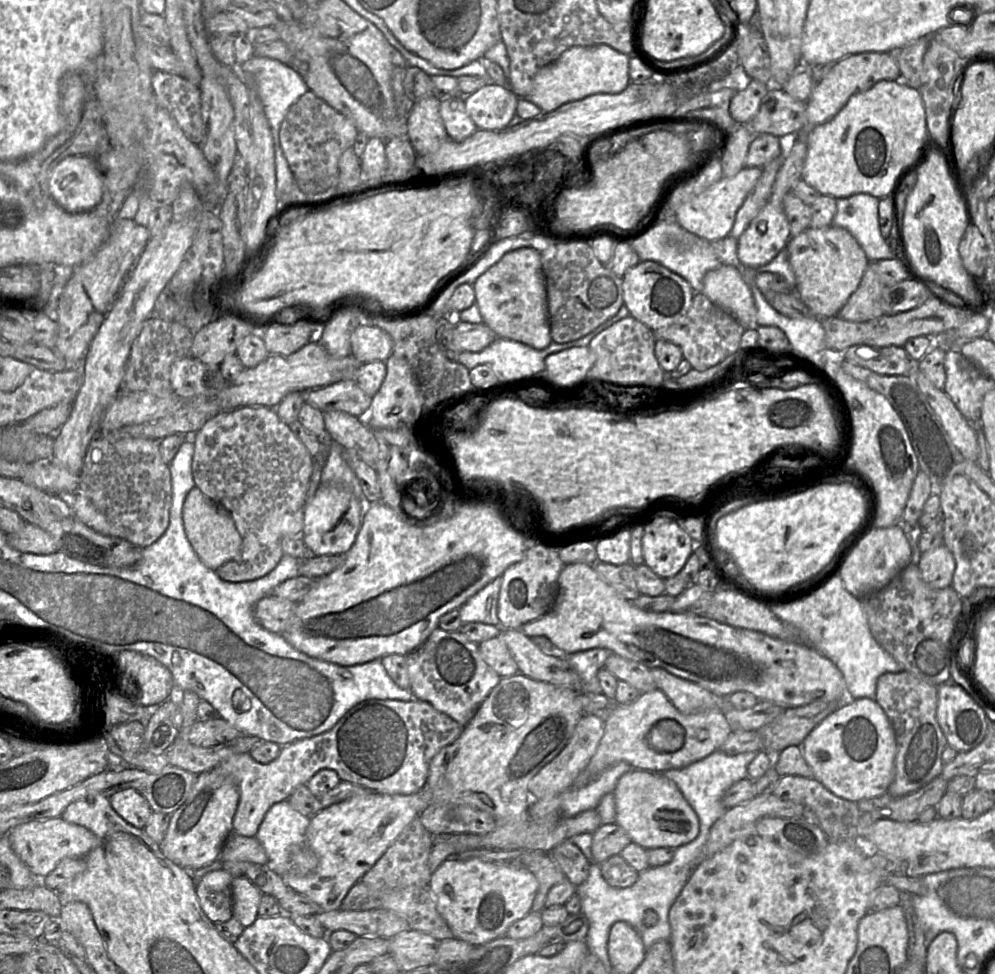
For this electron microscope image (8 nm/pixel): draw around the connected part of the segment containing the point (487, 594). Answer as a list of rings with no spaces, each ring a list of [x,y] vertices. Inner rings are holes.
[[[501,576],[495,578],[459,608],[462,624],[480,622],[500,626],[497,609],[501,582]]]

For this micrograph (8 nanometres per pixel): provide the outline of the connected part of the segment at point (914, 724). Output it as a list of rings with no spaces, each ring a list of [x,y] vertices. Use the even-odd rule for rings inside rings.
[[[908,671],[884,673],[877,680],[875,701],[886,713],[896,739],[895,775],[887,793],[902,797],[939,776],[943,768],[942,752],[947,740],[936,719],[937,686]]]

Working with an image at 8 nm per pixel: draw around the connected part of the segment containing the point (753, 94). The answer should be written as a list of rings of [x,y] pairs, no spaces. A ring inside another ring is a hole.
[[[748,80],[744,86],[736,90],[730,101],[731,117],[738,124],[748,124],[757,114],[770,86],[757,80]]]

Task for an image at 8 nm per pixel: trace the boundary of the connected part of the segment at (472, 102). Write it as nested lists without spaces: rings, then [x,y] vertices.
[[[487,84],[464,96],[465,108],[479,130],[501,130],[516,114],[518,97],[508,86]]]

